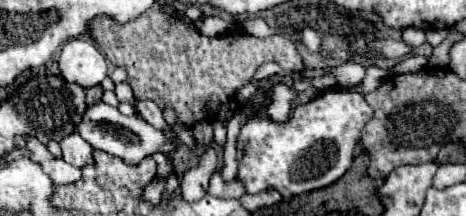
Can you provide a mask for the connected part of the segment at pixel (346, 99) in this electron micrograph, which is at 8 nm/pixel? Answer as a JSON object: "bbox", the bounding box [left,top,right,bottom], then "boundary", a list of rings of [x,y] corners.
{"bbox":[237,90,373,198],"boundary":[[[329,90],[303,106],[295,106],[287,122],[275,122],[265,116],[249,118],[239,134],[237,178],[249,194],[273,188],[283,198],[331,186],[349,170],[359,132],[371,116],[373,108],[361,94]]]}

